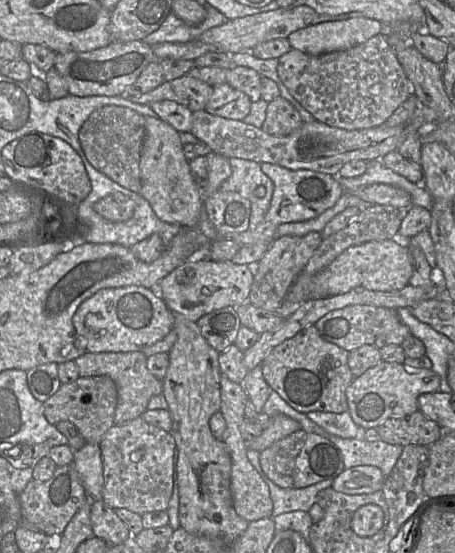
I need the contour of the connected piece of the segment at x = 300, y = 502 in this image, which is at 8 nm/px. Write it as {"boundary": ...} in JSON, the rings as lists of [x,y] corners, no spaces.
{"boundary":[[[248,448],[247,457],[269,488],[270,497],[273,502],[272,519],[275,516],[287,512],[309,512],[312,505],[316,503],[318,493],[324,489],[331,487],[334,480],[326,479],[304,488],[282,488],[272,482],[264,473],[260,465],[259,452]]]}

